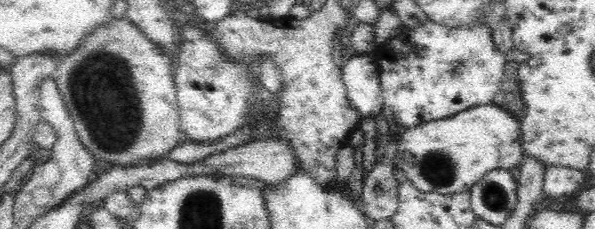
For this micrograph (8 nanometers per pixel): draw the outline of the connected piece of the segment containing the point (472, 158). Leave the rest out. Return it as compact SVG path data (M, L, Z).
M491 102L477 105L446 119L407 128L397 137L397 162L419 191L443 195L470 192L489 171L516 171L524 161L521 125L510 111Z

